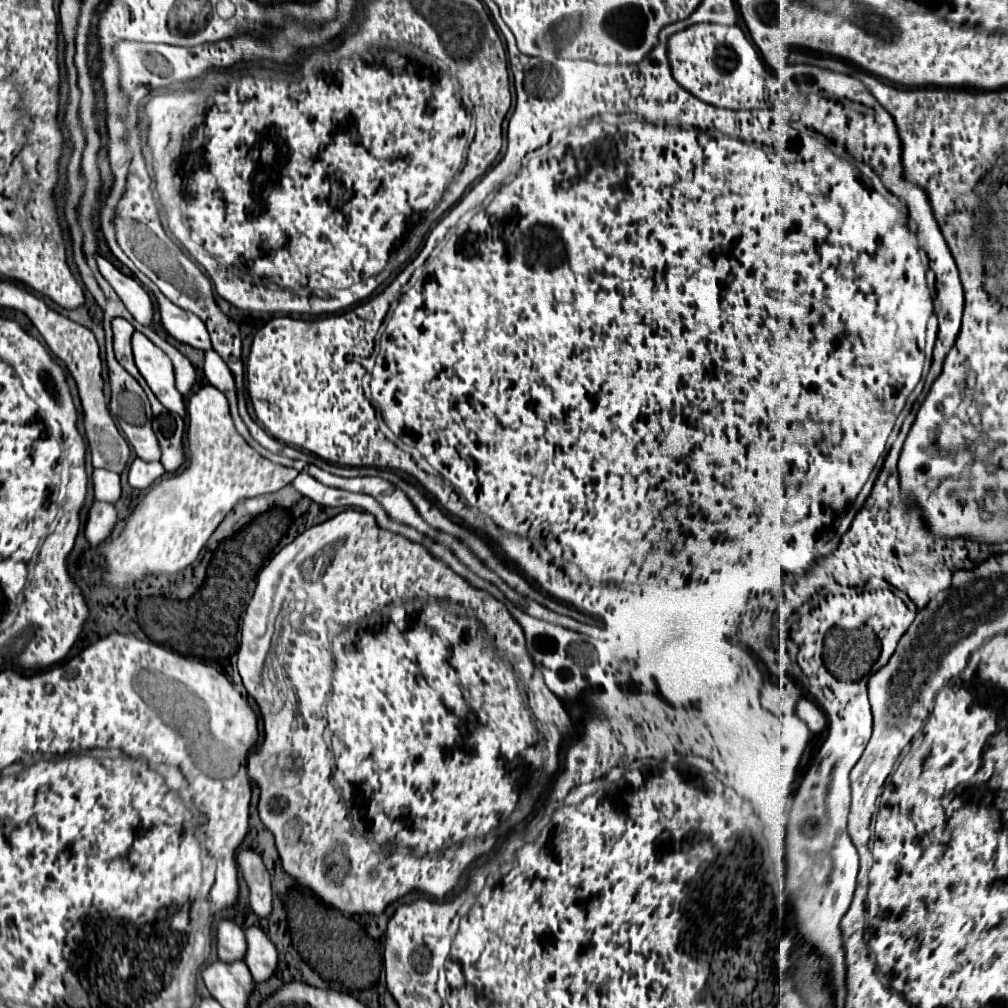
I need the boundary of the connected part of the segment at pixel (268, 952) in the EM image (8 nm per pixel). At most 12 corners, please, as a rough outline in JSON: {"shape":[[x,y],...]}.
{"shape":[[257,927],[245,929],[245,963],[255,983],[269,981],[277,947]]}

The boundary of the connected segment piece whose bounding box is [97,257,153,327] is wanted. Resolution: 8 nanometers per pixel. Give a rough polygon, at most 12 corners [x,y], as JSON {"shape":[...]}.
{"shape":[[97,257],[101,275],[113,285],[141,325],[153,323],[149,291]]}

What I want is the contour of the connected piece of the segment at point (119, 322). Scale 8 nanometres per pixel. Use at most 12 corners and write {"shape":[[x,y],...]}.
{"shape":[[113,319],[113,349],[119,363],[133,363],[131,335],[135,327]]}

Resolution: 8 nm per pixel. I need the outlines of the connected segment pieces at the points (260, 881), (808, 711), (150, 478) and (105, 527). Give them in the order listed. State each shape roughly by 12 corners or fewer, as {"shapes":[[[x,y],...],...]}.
{"shapes":[[[255,851],[237,855],[249,885],[251,909],[259,917],[273,911],[271,877]],[[811,699],[797,703],[797,715],[813,733],[827,725],[823,709]],[[135,459],[129,465],[129,483],[147,489],[165,475],[161,463]],[[95,501],[89,509],[85,537],[101,545],[117,523],[117,509]]]}

